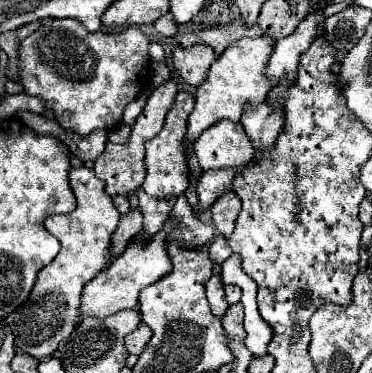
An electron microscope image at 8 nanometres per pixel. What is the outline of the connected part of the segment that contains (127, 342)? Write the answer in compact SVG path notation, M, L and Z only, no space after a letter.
M140 322L138 328L124 338L124 346L126 346L128 354L140 354L150 338L152 338L152 330L144 322Z

